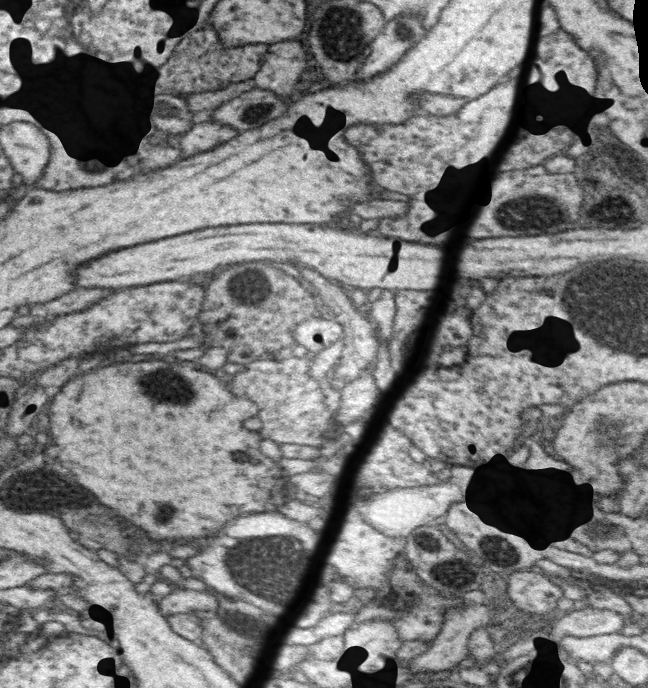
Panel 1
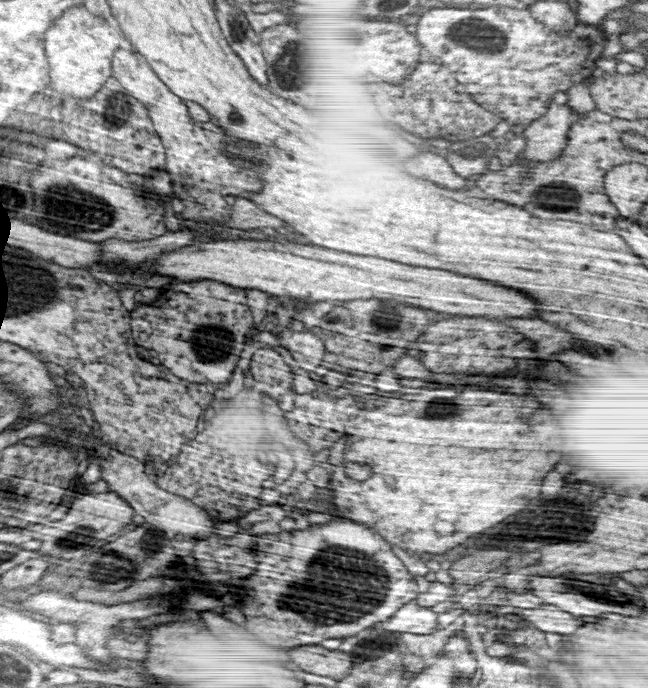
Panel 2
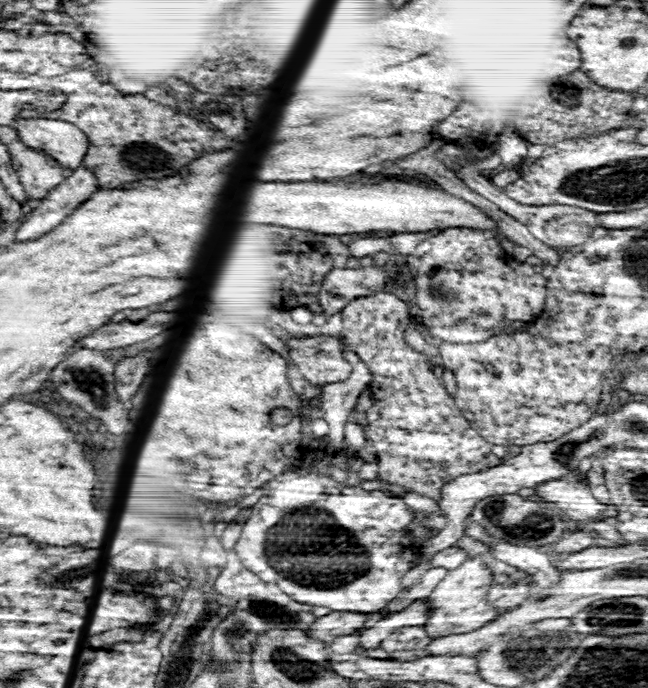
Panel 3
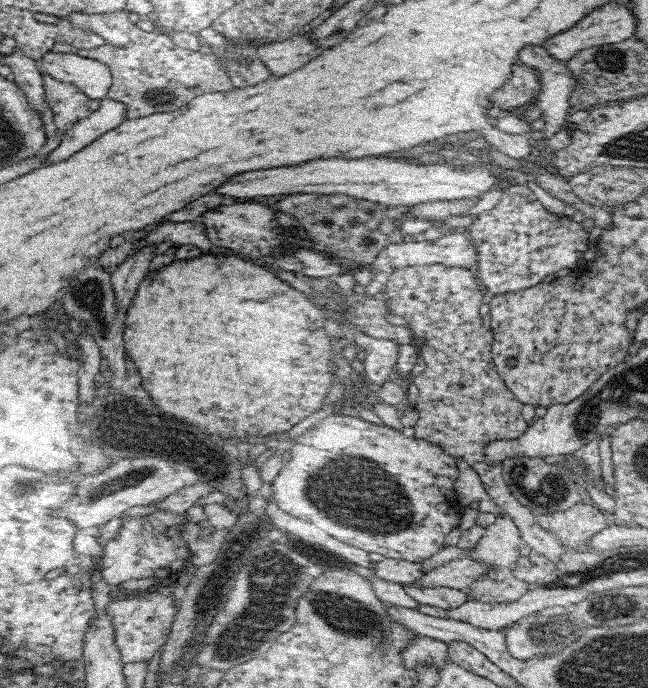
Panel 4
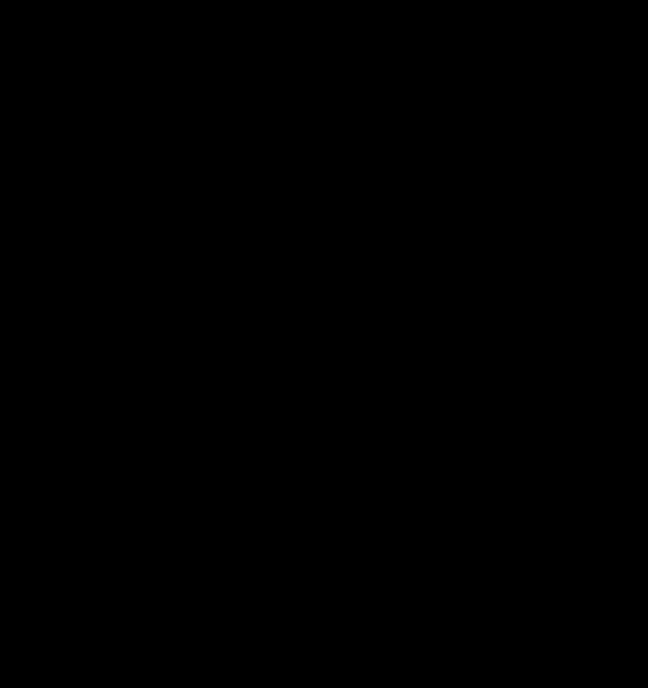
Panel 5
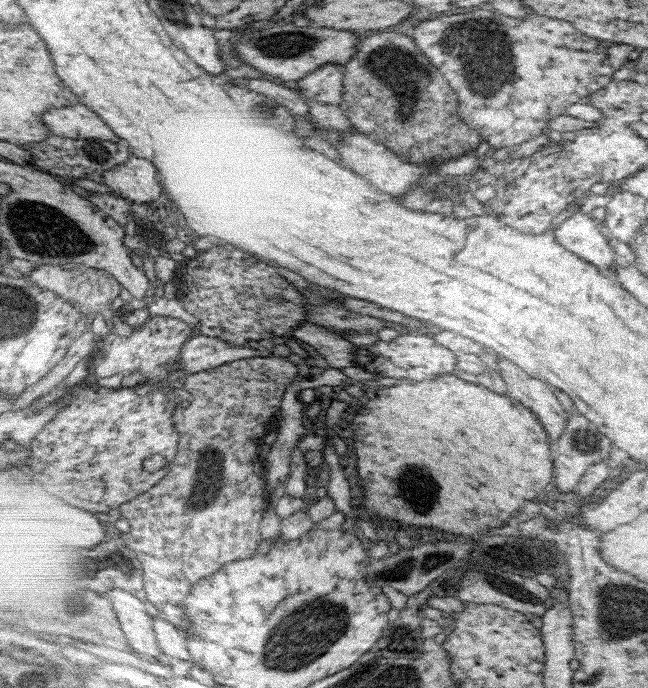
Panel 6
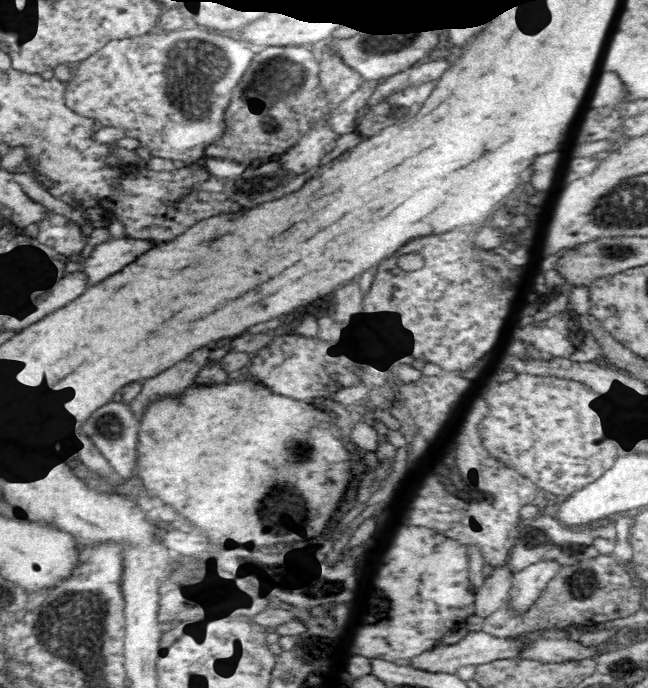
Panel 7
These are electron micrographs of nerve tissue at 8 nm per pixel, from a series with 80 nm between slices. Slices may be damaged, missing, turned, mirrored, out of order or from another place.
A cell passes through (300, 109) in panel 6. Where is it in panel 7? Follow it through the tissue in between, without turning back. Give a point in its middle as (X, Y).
(411, 77)

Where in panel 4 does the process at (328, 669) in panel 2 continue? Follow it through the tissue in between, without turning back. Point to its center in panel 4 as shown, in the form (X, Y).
(403, 571)

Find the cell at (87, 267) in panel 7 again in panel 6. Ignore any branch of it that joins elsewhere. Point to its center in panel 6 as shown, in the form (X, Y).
(579, 233)

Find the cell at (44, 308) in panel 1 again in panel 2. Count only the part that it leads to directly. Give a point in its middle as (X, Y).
(549, 342)

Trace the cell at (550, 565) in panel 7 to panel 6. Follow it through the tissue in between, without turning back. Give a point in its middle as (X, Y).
(135, 624)

